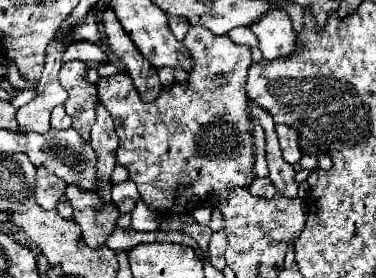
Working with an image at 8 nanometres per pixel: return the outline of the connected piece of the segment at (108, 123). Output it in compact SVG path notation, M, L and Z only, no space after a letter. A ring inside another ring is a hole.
M98 102L96 106L96 122L92 126L90 144L98 154L98 182L102 184L102 192L98 196L102 202L110 202L110 174L116 166L116 150L118 150L118 136L114 132L114 120L108 110Z

